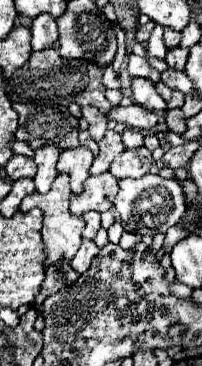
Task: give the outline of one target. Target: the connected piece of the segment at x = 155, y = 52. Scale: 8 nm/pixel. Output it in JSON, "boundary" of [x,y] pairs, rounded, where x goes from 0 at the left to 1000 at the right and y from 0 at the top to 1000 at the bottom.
{"boundary":[[[772,68],[762,85],[752,85],[752,96],[743,96],[743,117],[733,117],[733,145],[743,145],[752,156],[772,156],[772,161],[812,161],[822,145],[832,145],[822,123],[802,117],[802,79],[812,79],[812,74]]]}

